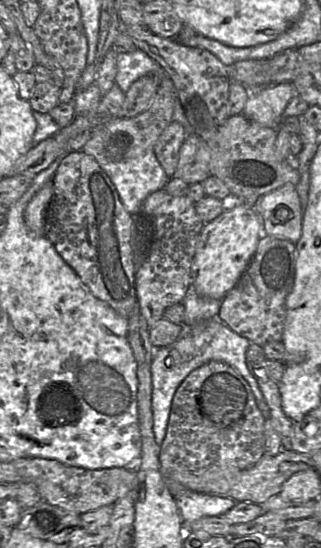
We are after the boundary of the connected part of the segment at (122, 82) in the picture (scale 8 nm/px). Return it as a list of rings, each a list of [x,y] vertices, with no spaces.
[[[141,49],[118,54],[115,83],[124,93],[136,80],[147,75],[159,80],[167,76],[162,67]]]

